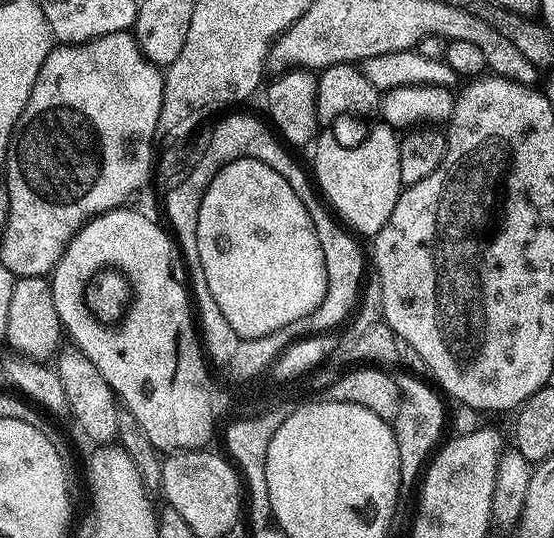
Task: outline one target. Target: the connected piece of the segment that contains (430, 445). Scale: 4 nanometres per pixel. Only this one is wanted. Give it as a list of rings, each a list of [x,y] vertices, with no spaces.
[[[395,372],[399,409],[391,415],[391,423],[389,426],[393,429],[395,443],[399,447],[401,492],[405,495],[408,495],[412,489],[414,492],[418,488],[419,478],[422,476],[431,454],[438,448],[439,442],[442,440],[441,432],[444,431],[445,425],[447,429],[445,405],[441,402],[442,394],[432,384],[429,384],[430,386],[425,384],[429,383],[426,383],[420,377],[410,375],[408,372]]]

